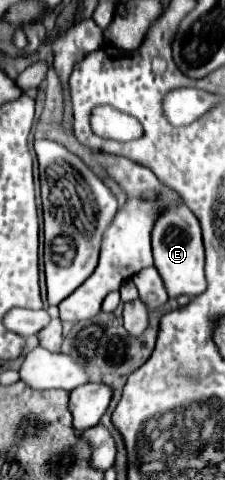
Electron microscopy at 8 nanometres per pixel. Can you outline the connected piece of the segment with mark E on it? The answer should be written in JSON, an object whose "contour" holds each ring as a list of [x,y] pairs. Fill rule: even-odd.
{"contour":[[[185,205],[167,209],[155,223],[153,229],[153,257],[155,257],[155,267],[159,275],[163,277],[165,289],[169,297],[179,297],[179,295],[189,295],[197,297],[207,289],[207,279],[203,273],[203,239],[201,239],[201,227],[197,217],[187,209]]]}

